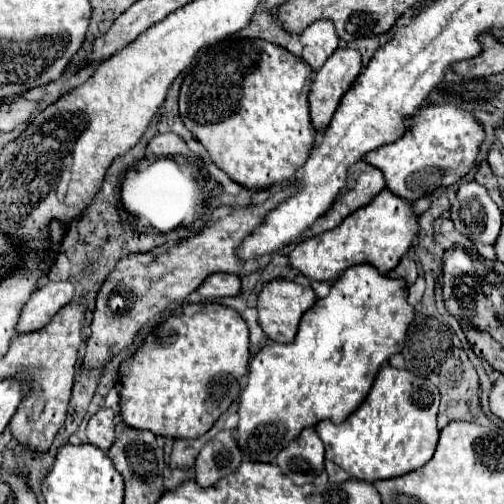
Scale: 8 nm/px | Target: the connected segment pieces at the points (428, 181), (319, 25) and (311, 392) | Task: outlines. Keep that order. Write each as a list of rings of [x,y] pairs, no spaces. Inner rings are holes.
[[[435,104],[421,108],[403,138],[369,152],[365,162],[383,170],[391,192],[407,200],[419,200],[461,180],[475,166],[483,140],[485,128],[473,114],[453,104]]]
[[[317,20],[313,22],[309,28],[305,28],[299,36],[301,44],[303,44],[303,60],[317,72],[325,60],[337,50],[339,46],[339,38],[335,32],[333,22],[325,20]]]
[[[369,264],[349,268],[331,286],[329,296],[317,300],[317,304],[307,310],[295,342],[267,344],[251,360],[247,386],[239,398],[239,426],[235,428],[235,438],[243,458],[271,464],[275,462],[277,454],[293,438],[297,438],[297,434],[301,434],[303,428],[317,426],[327,418],[335,424],[345,422],[345,416],[351,416],[365,400],[379,368],[389,360],[391,354],[403,350],[407,326],[413,318],[415,310],[407,304],[407,290],[403,280],[381,276]]]

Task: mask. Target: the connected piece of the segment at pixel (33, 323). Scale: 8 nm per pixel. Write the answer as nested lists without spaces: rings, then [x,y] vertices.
[[[47,282],[39,290],[35,290],[29,298],[29,302],[23,306],[19,322],[15,326],[17,334],[27,334],[33,330],[43,328],[49,324],[49,320],[73,300],[75,286],[73,282]]]

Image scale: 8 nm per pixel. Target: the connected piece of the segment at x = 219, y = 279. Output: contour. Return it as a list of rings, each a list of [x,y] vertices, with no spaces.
[[[219,272],[205,278],[205,282],[197,288],[197,294],[205,300],[213,300],[213,298],[223,298],[223,296],[237,296],[239,290],[241,290],[239,276]]]

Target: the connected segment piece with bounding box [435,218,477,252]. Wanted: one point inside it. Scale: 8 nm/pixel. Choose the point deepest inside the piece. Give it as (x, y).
(445, 234)

